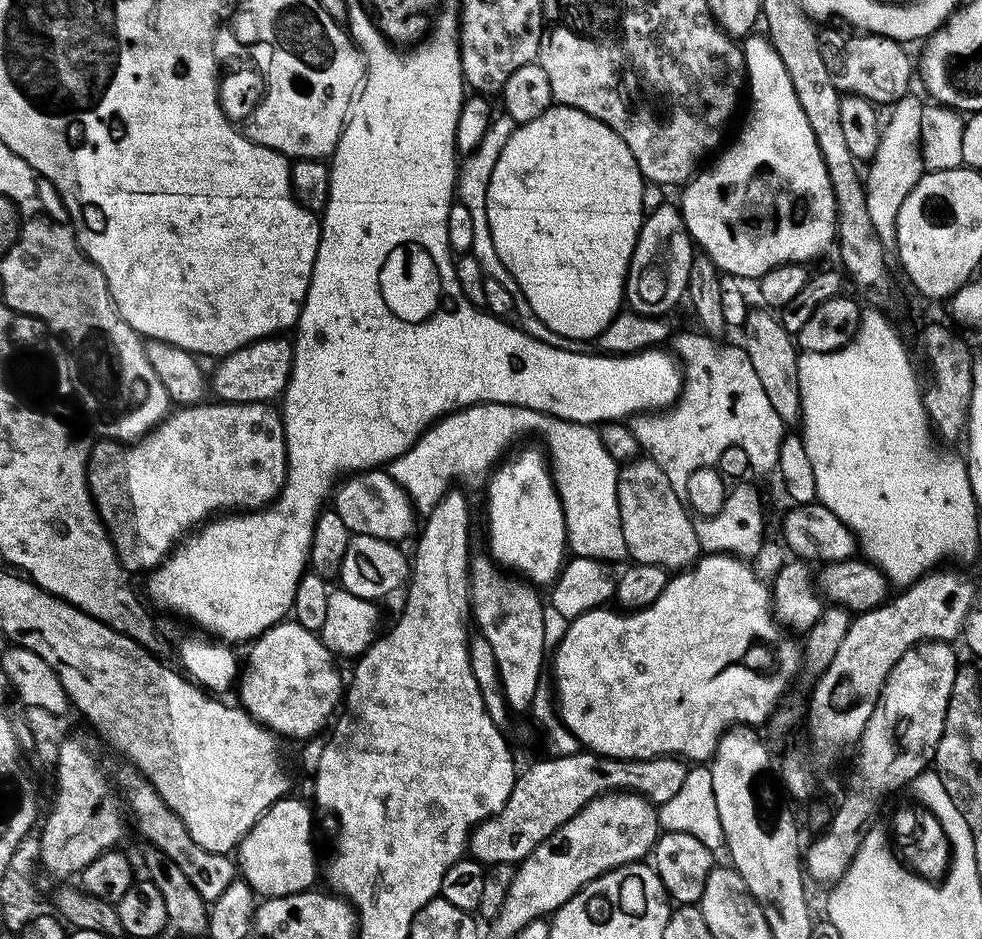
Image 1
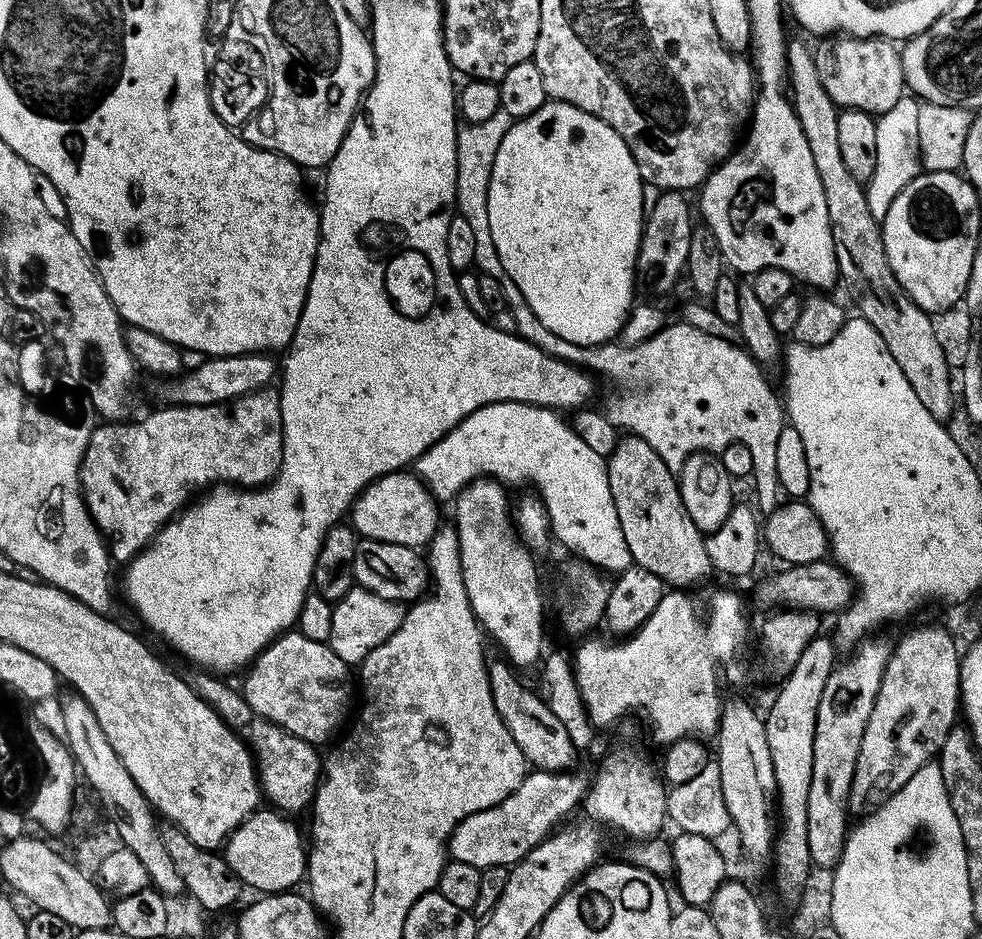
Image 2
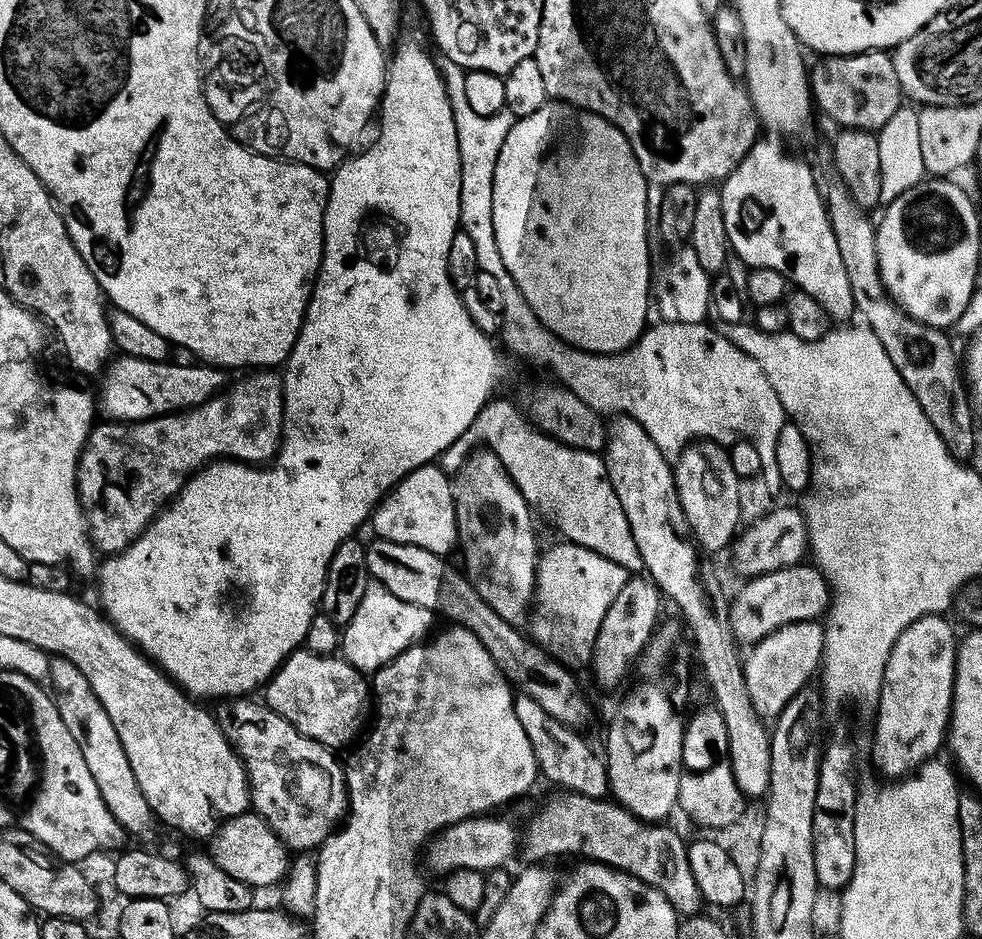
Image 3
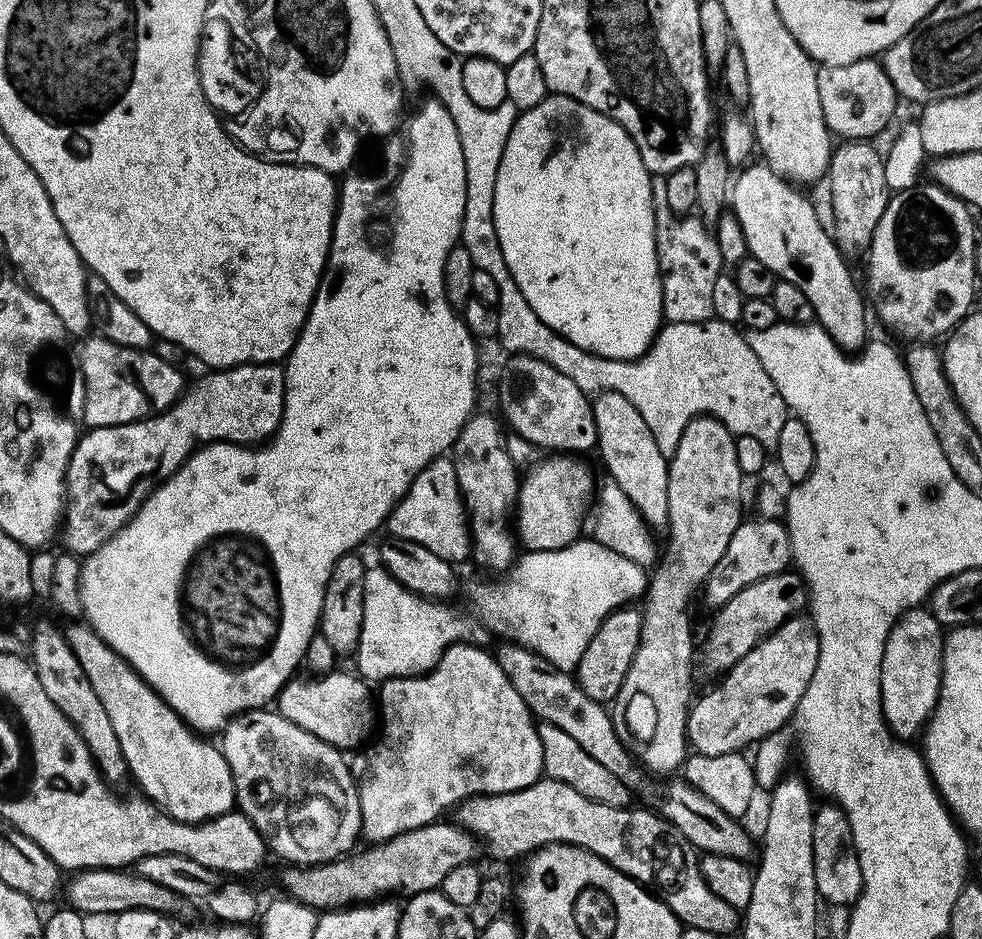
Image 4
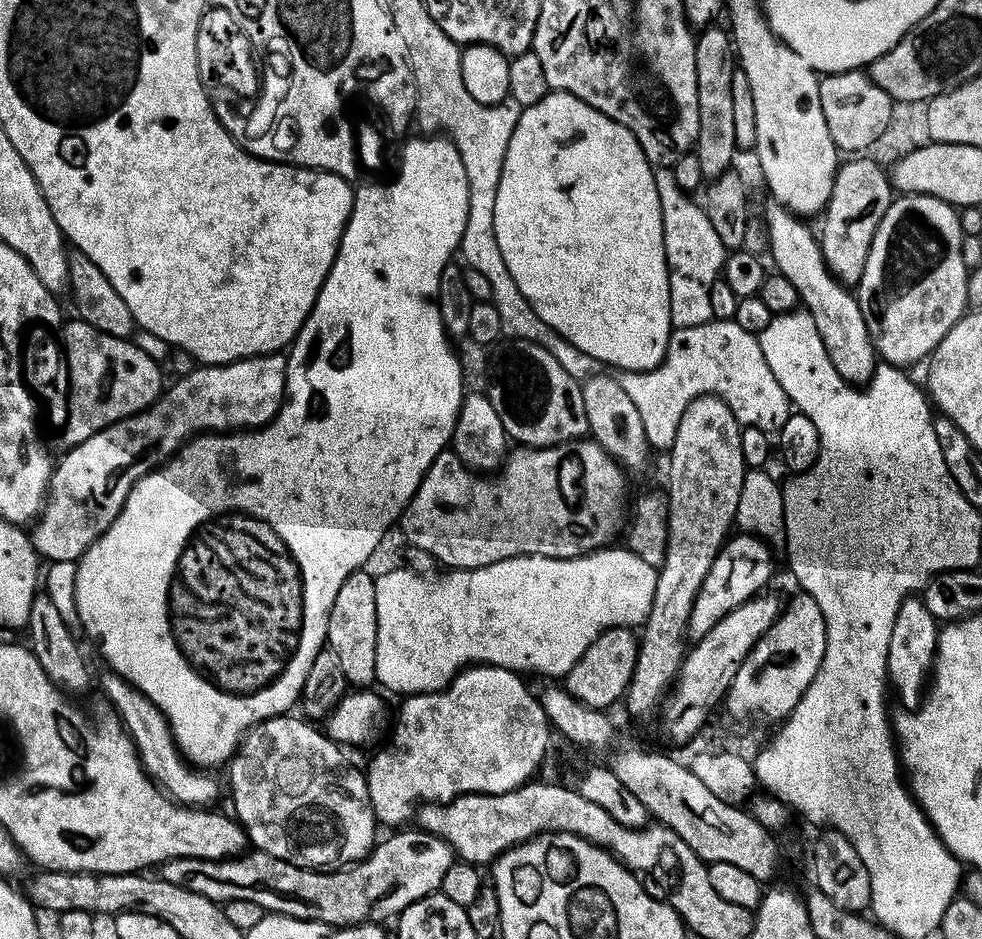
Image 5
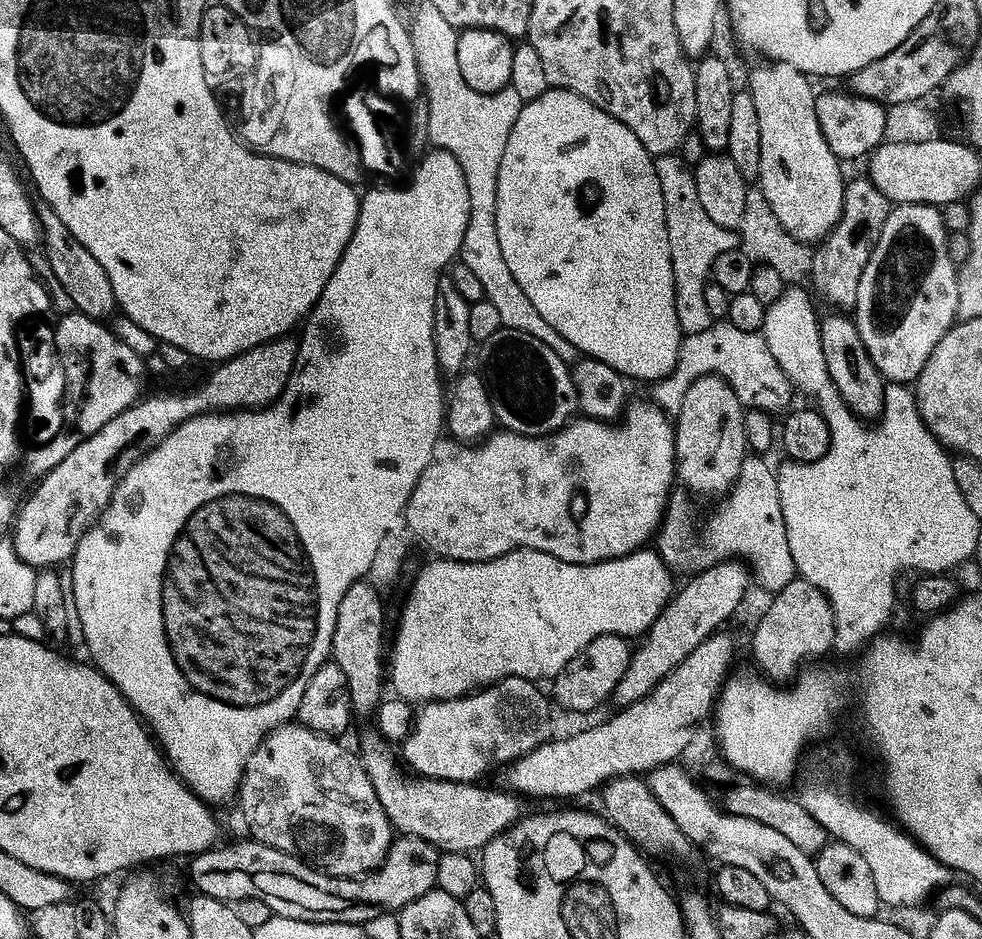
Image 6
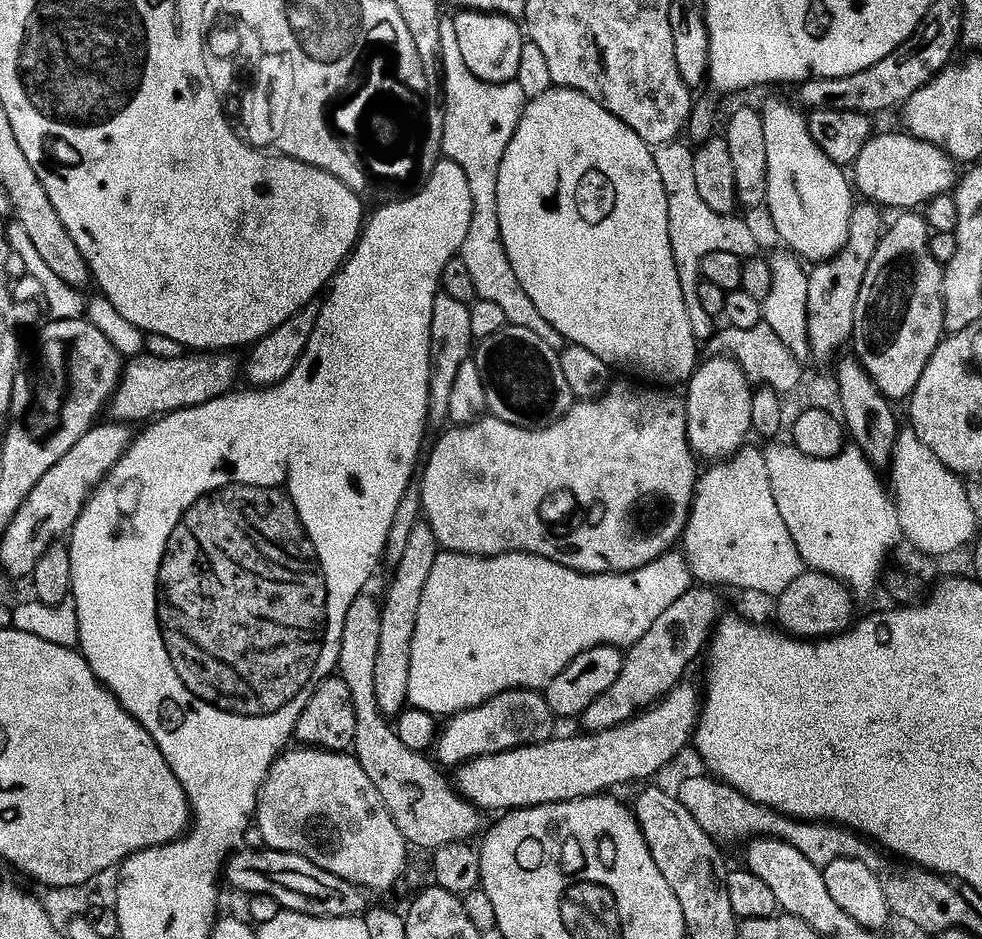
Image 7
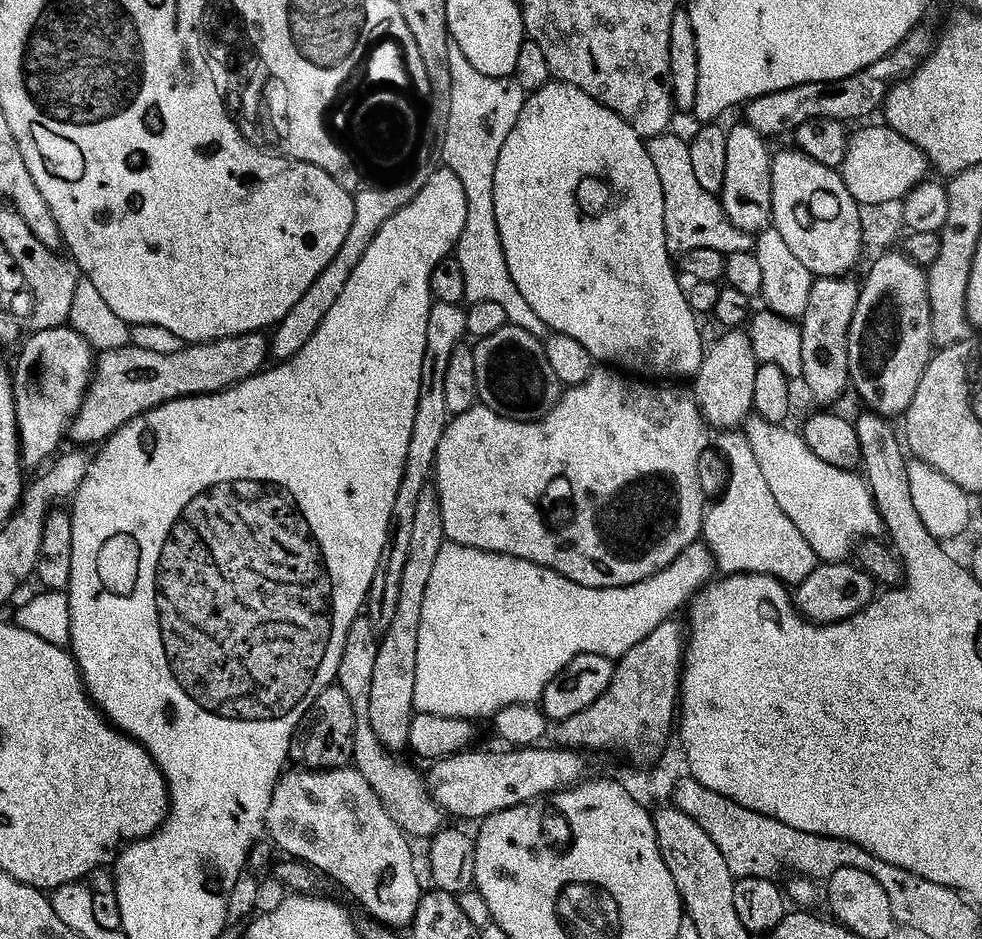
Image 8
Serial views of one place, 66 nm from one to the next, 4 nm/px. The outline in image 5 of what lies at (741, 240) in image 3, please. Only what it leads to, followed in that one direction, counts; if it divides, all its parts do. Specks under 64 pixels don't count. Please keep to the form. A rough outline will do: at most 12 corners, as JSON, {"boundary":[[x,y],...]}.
{"boundary":[[769,204],[775,271],[794,282],[840,377],[878,357],[857,293],[826,266],[817,233]]}

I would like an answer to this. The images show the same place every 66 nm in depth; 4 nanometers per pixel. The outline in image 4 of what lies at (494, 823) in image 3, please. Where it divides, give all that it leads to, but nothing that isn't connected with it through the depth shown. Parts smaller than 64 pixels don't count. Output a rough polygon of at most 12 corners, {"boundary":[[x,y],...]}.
{"boundary":[[427,824],[328,864],[285,867],[313,910],[439,889],[478,841]]}

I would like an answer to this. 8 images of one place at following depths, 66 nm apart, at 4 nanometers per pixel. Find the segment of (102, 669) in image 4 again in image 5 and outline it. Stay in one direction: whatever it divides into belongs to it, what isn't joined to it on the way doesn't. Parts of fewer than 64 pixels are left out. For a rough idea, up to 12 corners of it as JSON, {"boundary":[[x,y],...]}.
{"boundary":[[108,674],[104,692],[149,776],[176,801],[208,806],[216,780],[180,755],[146,694]]}

